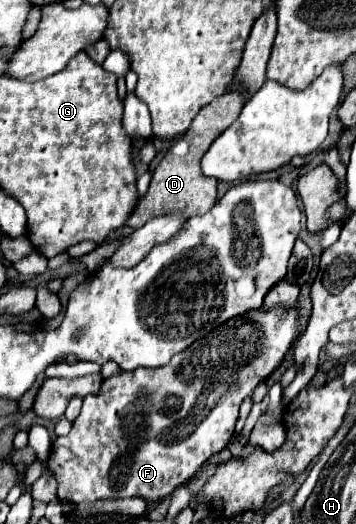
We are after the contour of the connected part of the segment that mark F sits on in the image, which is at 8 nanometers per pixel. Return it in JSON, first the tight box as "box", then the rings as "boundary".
{"box":[49,307,299,503],"boundary":[[[273,307],[273,309],[255,309],[243,315],[237,315],[229,321],[225,321],[221,327],[213,329],[209,335],[197,339],[191,347],[187,347],[185,351],[181,351],[179,355],[175,355],[167,365],[161,365],[157,369],[135,369],[135,371],[121,371],[119,375],[113,375],[109,379],[103,381],[101,391],[97,395],[87,395],[83,399],[83,407],[79,417],[73,421],[71,431],[65,437],[57,437],[49,455],[49,469],[55,473],[55,479],[59,483],[59,499],[67,499],[73,503],[89,503],[95,499],[123,499],[123,497],[145,497],[149,503],[153,501],[161,501],[165,497],[171,495],[171,491],[175,487],[179,487],[181,483],[185,483],[189,477],[193,477],[197,473],[197,469],[215,453],[219,453],[229,439],[233,437],[235,431],[235,419],[239,415],[239,405],[243,403],[243,399],[259,385],[263,383],[283,361],[285,353],[289,351],[289,347],[293,345],[295,337],[297,337],[297,329],[299,329],[299,311],[297,307]]]}

